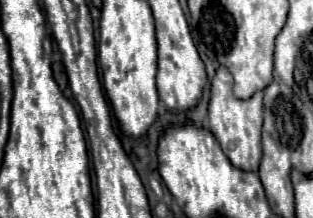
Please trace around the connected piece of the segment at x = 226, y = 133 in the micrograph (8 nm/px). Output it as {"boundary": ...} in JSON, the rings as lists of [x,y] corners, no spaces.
{"boundary":[[[219,66],[211,82],[209,102],[209,126],[231,164],[245,172],[257,172],[261,164],[261,126],[263,126],[263,92],[257,92],[249,100],[239,100],[233,94],[233,76]]]}

